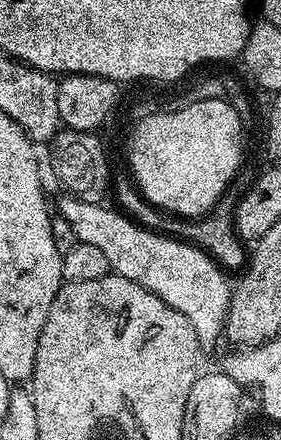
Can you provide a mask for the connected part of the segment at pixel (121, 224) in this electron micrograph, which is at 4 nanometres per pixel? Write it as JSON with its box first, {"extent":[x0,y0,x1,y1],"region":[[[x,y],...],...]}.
{"extent":[58,194,230,346],"region":[[[71,194],[65,197],[58,208],[58,215],[70,222],[70,230],[74,230],[79,243],[102,250],[109,269],[115,275],[138,282],[138,286],[158,294],[162,302],[174,306],[174,310],[194,326],[194,334],[201,345],[208,346],[221,339],[224,319],[228,316],[230,280],[228,284],[224,277],[227,275],[203,248],[143,227],[115,207],[103,208],[103,203],[81,200]]]}

